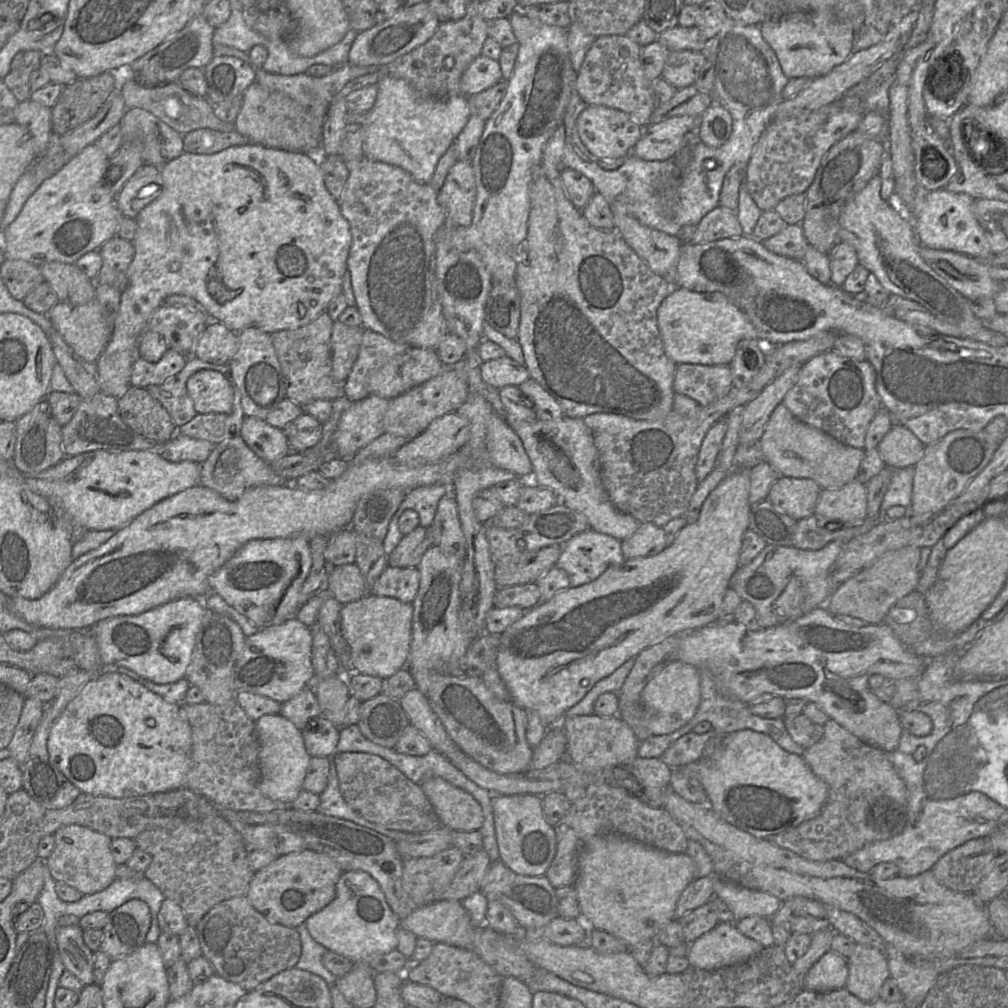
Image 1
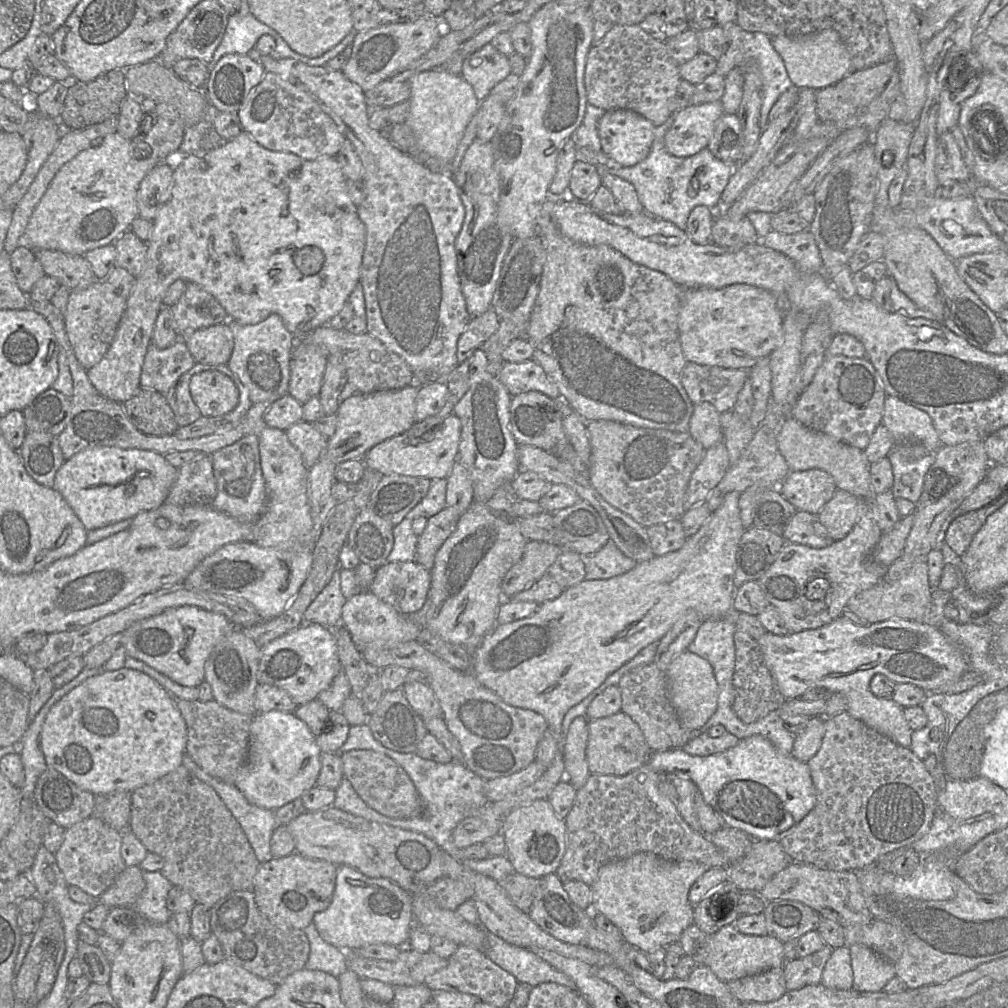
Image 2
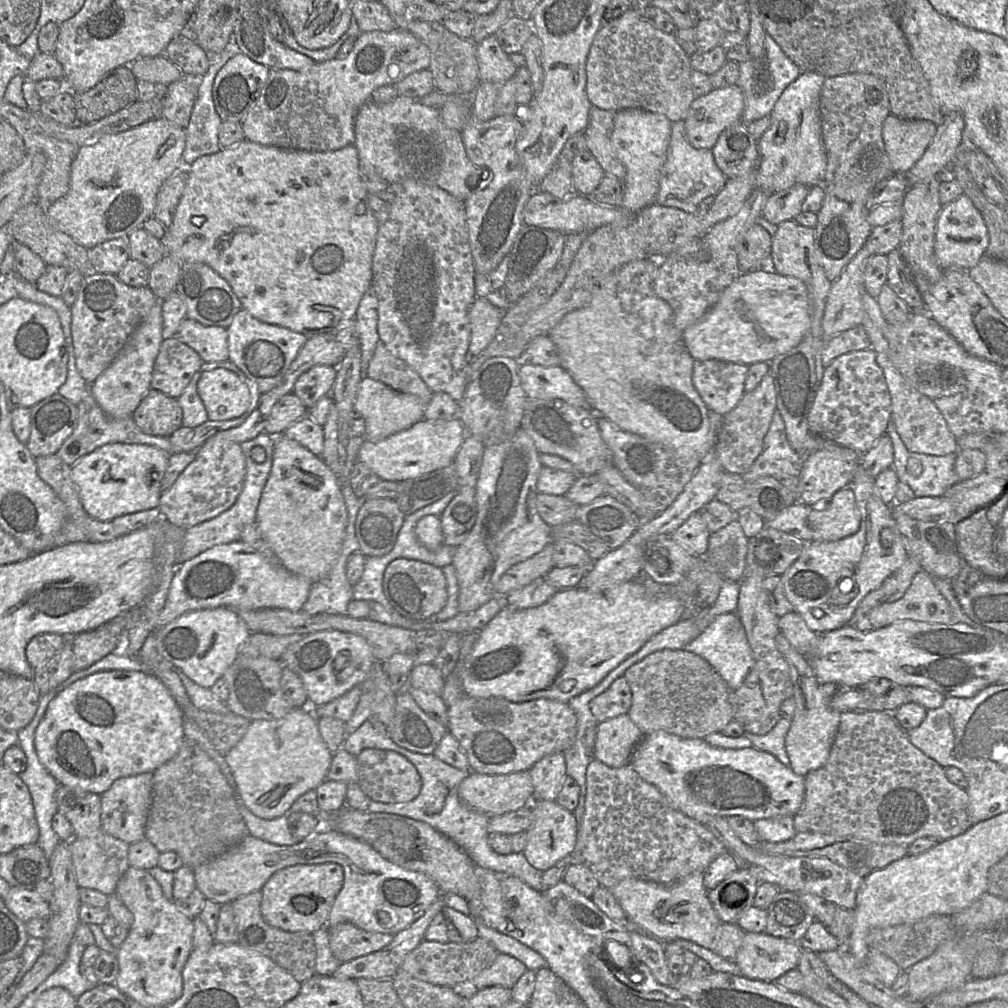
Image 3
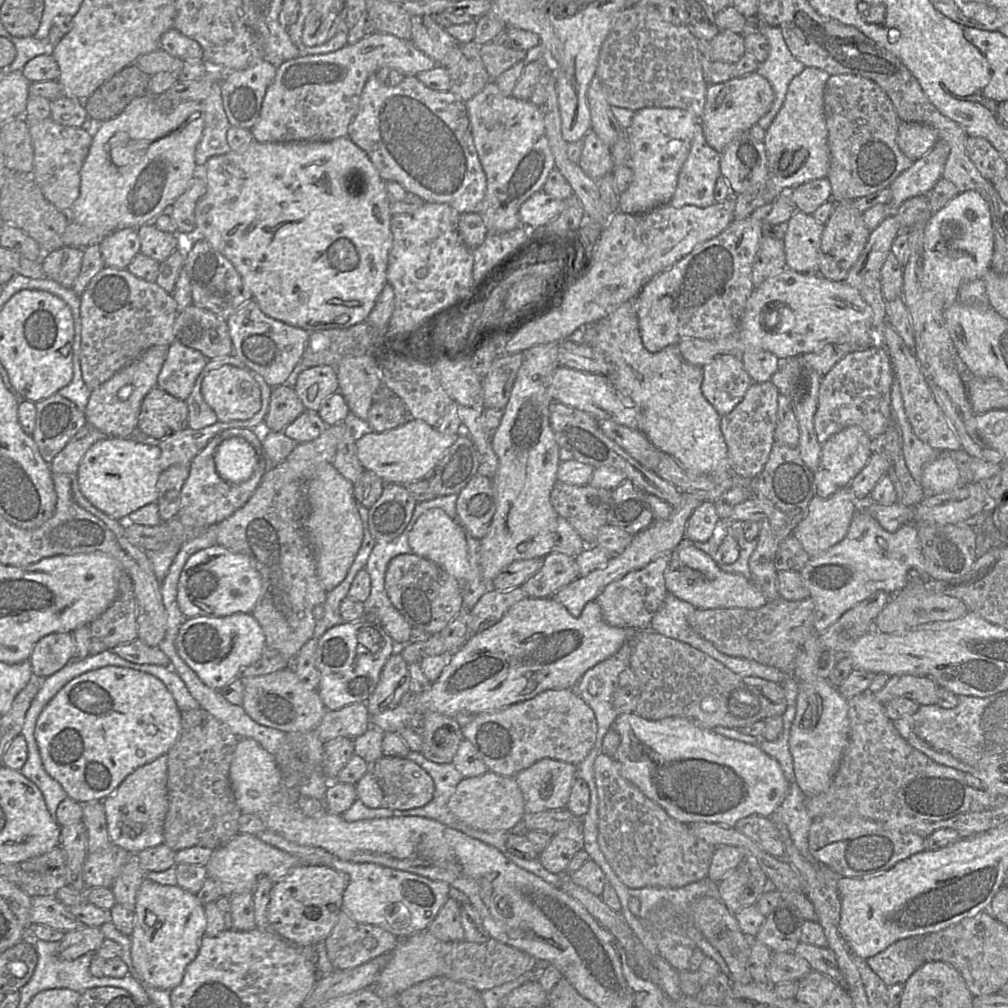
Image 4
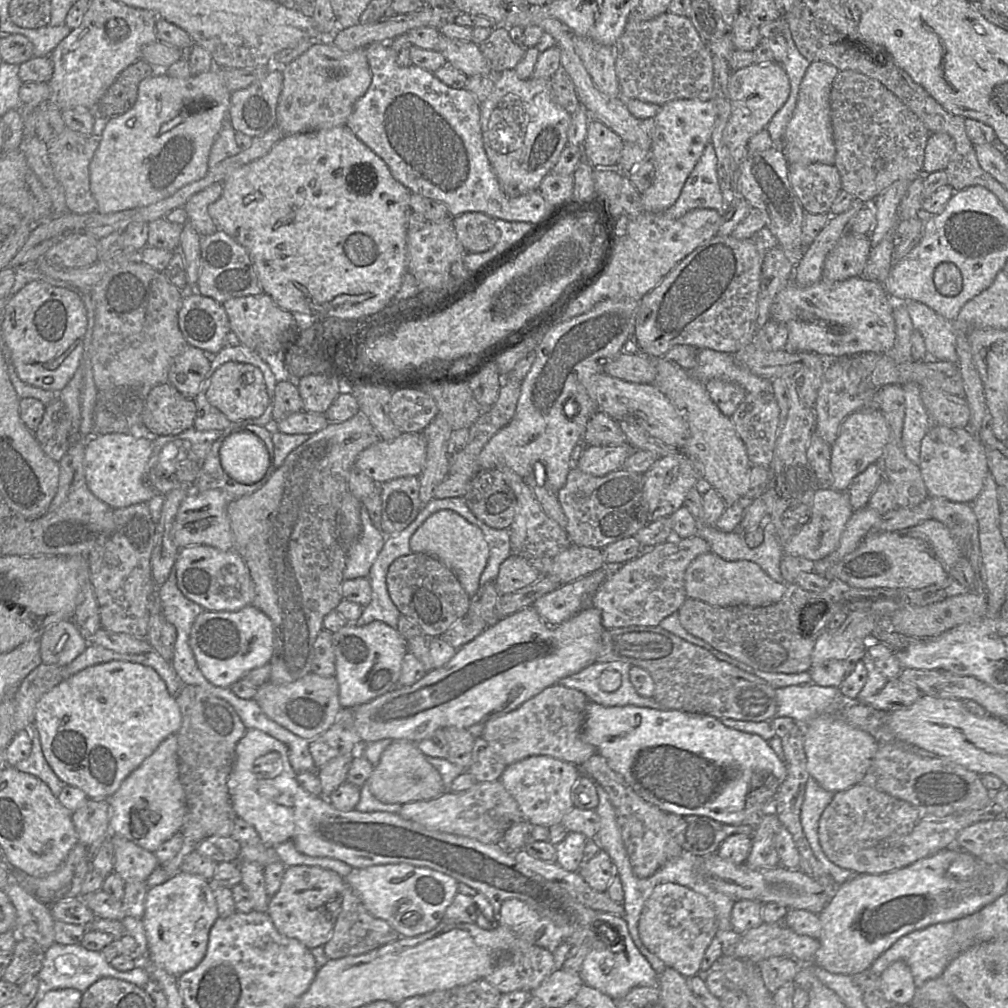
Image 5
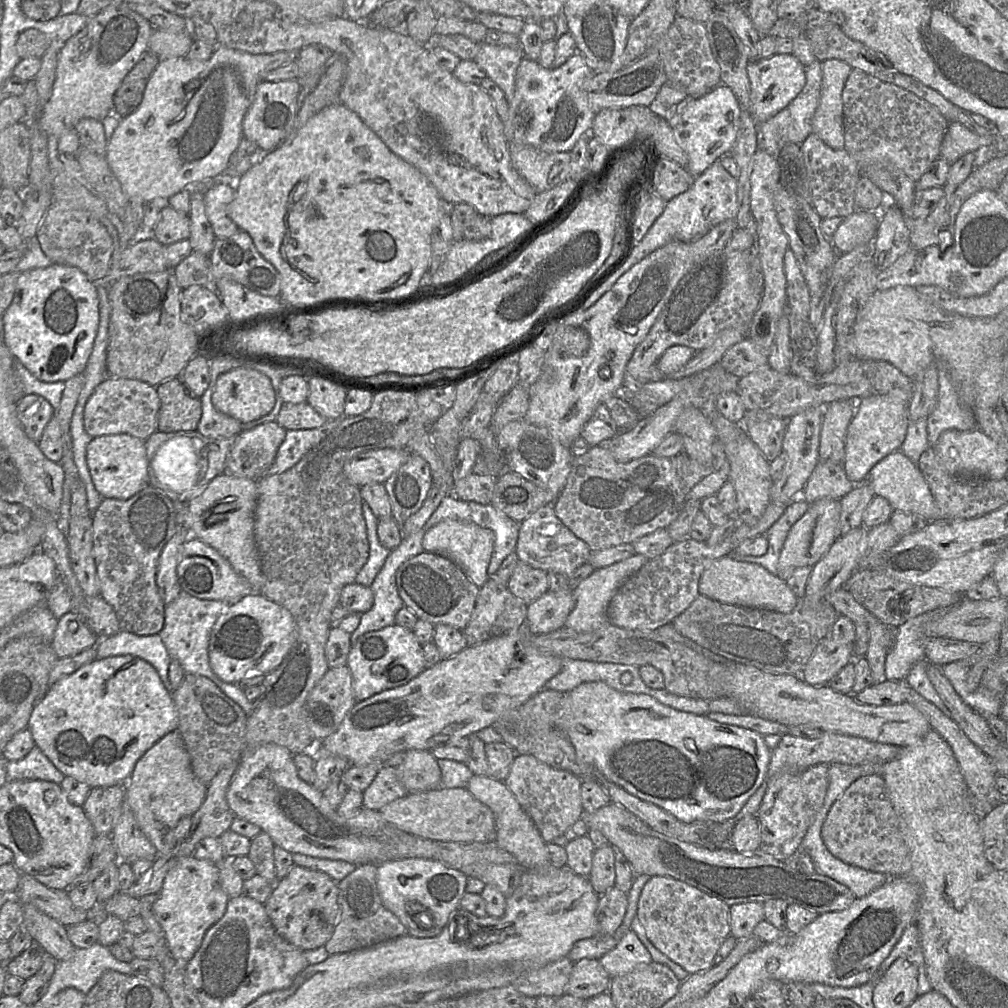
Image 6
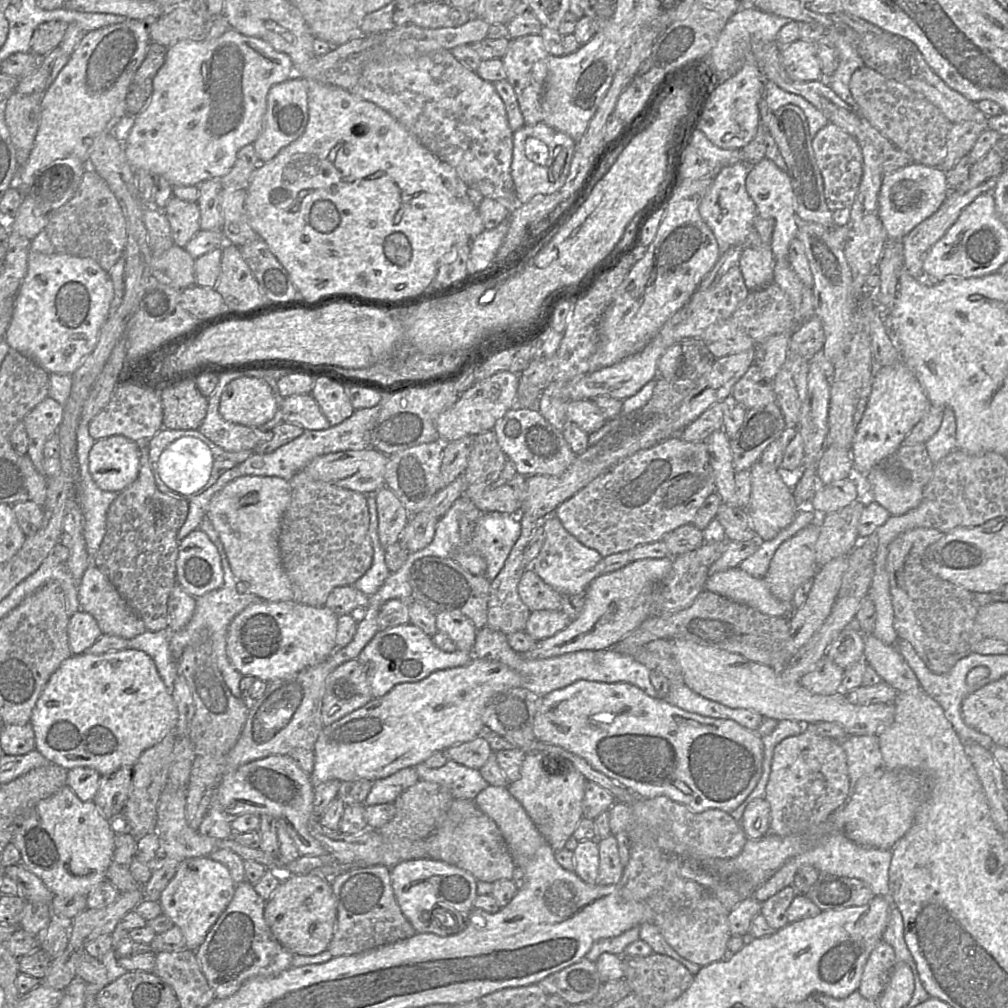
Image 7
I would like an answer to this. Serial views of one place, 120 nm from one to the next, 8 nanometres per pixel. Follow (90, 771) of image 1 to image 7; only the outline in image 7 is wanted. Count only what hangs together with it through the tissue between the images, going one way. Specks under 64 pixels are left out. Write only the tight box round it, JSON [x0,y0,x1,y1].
[30,648,179,776]

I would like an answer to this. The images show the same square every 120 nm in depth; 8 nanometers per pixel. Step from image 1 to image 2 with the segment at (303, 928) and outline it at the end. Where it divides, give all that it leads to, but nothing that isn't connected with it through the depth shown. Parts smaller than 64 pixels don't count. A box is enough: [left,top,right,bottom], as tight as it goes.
[303,922,347,977]

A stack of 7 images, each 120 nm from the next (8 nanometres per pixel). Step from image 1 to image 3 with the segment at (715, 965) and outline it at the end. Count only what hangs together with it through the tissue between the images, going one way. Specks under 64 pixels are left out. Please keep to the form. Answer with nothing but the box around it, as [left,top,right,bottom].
[736,932,801,982]

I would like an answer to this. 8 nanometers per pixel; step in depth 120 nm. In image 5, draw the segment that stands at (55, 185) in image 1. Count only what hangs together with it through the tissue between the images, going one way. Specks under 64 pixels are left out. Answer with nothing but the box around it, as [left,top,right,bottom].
[89,66,231,214]

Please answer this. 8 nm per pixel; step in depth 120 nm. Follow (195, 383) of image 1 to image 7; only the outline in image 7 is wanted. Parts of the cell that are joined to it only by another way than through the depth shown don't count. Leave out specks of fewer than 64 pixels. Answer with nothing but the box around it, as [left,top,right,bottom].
[219,377,276,427]

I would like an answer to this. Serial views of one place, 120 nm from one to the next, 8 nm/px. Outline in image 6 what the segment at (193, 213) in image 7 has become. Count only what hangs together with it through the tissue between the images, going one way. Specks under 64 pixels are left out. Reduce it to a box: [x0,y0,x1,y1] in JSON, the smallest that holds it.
[152,205,190,245]

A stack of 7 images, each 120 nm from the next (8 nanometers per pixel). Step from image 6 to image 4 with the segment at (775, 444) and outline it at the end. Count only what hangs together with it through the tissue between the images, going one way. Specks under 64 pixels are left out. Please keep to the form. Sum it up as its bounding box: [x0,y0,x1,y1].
[720,380,779,478]

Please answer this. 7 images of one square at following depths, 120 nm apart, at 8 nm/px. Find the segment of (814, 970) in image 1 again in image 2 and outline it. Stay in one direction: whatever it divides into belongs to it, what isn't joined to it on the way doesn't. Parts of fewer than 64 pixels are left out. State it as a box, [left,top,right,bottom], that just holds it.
[820,946,853,990]

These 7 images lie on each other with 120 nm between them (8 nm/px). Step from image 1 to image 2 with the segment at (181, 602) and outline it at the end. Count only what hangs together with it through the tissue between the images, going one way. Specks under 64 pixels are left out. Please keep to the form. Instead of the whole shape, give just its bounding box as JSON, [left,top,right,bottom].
[122,606,235,687]

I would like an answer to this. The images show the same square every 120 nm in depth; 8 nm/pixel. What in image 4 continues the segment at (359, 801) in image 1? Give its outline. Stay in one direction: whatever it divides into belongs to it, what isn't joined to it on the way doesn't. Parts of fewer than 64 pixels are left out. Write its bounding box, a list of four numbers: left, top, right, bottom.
[369,756,434,810]

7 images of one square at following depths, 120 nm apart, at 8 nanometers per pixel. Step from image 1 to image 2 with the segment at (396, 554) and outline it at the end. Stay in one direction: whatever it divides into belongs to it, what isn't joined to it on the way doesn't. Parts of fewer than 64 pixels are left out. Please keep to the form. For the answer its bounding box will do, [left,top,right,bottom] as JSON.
[415,506,460,569]

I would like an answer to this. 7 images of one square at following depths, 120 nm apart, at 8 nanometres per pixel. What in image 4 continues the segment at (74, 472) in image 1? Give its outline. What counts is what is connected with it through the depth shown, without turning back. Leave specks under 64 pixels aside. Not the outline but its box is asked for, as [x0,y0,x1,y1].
[76,437,161,521]

